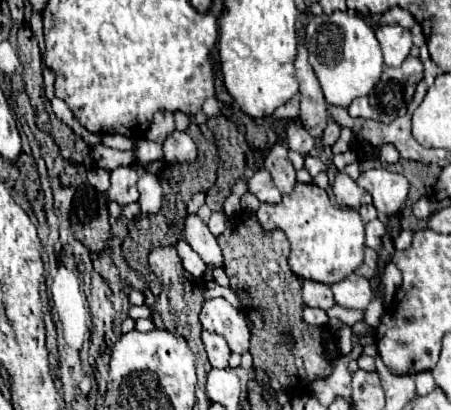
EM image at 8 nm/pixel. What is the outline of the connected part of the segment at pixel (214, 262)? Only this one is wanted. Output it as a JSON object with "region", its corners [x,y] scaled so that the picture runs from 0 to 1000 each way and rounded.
{"region":[[[417,524],[412,529],[412,554],[408,554],[408,583],[421,593],[421,602],[452,632],[452,641],[466,656],[492,651],[497,627],[492,607],[483,602],[479,578],[466,568],[466,559],[443,539],[439,524]]]}

